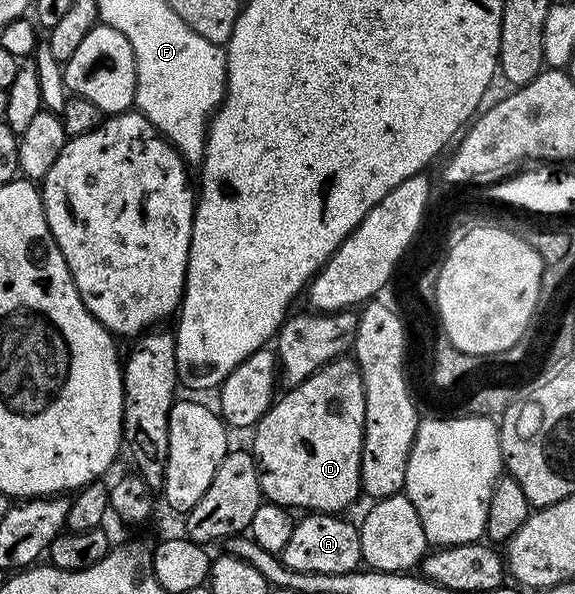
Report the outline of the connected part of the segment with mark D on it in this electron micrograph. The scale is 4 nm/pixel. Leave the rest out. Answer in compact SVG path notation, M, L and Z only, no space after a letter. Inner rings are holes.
M355 360L331 361L314 375L310 375L306 383L287 390L283 396L273 401L251 434L253 437L250 452L256 458L256 466L260 468L261 494L271 504L282 505L292 511L300 509L299 511L337 515L348 511L344 509L350 508L362 497L360 460L363 457L365 419L363 379Z

